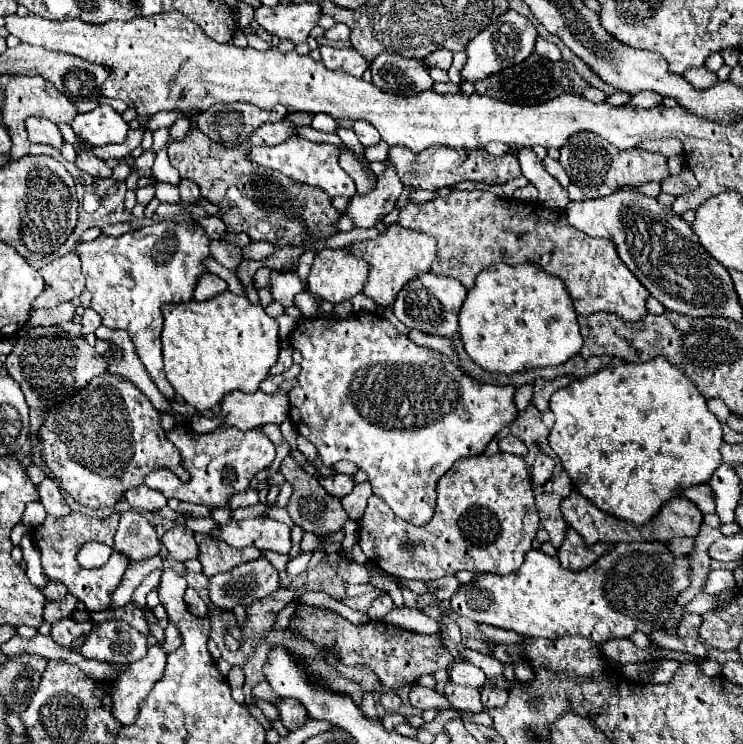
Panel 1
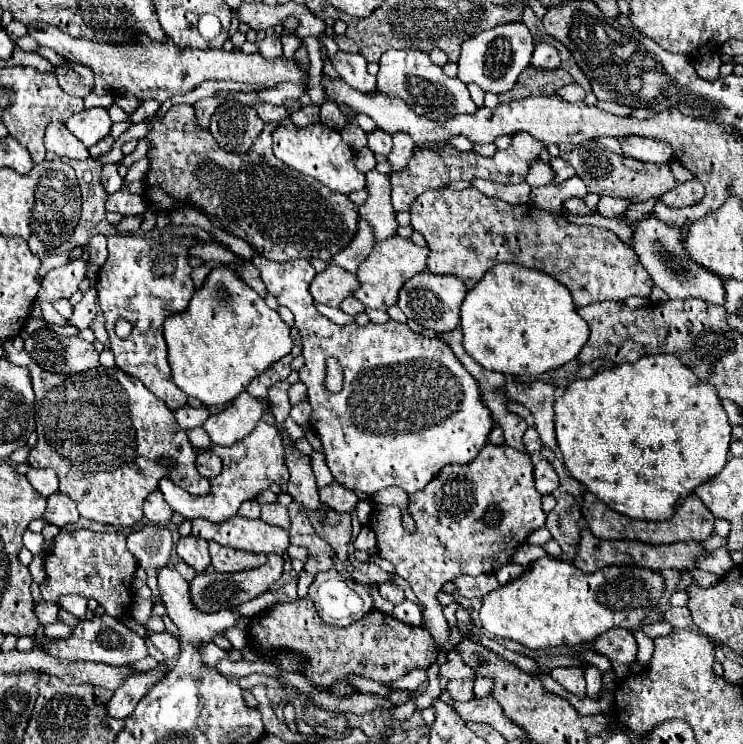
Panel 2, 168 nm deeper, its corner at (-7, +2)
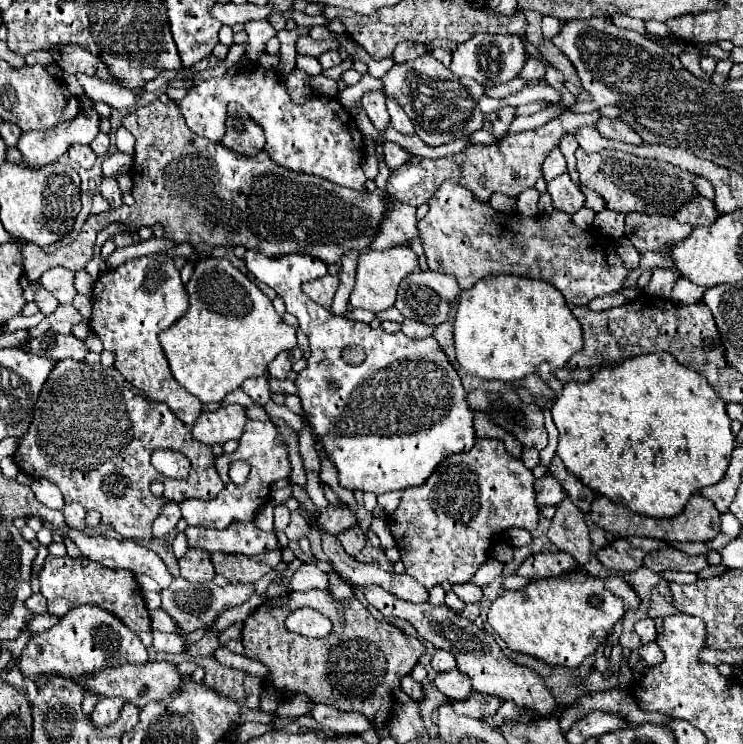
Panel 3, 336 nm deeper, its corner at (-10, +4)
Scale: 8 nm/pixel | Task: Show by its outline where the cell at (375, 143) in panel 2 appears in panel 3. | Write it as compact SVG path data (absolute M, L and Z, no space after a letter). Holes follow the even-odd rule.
M385 141L385 143L383 143L383 157L385 157L387 167L389 167L391 171L395 171L395 169L399 169L399 167L409 159L409 153L407 153L403 147L399 147L397 143Z

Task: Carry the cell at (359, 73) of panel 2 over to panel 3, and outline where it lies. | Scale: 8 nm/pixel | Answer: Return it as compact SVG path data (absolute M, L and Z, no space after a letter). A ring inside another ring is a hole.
M367 91L361 99L363 109L367 111L369 119L373 121L373 125L381 131L389 125L389 113L387 113L387 105L385 105L385 93L383 91Z

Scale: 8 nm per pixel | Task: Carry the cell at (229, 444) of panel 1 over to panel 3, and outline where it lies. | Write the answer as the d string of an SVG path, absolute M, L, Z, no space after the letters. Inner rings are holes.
M249 419L245 425L245 433L239 439L239 447L229 453L229 455L221 455L217 457L217 473L221 475L221 479L225 481L223 491L213 497L211 501L203 501L203 499L187 499L181 501L181 513L183 519L189 525L199 525L199 527L211 527L211 529L225 529L229 527L233 521L253 521L255 513L259 511L259 507L263 507L267 503L267 497L271 493L271 483L277 479L289 479L291 475L291 465L289 465L289 453L287 453L287 443L283 441L283 437L279 435L279 431L275 429L275 425L267 419L267 421L255 421ZM233 461L247 461L251 465L251 473L245 485L237 487L231 483L229 479L229 467Z

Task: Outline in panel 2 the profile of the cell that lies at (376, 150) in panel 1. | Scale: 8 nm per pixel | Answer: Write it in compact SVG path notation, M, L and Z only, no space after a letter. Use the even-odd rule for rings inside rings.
M368 147L354 153L354 162L357 169L364 174L374 169L376 165L375 155Z

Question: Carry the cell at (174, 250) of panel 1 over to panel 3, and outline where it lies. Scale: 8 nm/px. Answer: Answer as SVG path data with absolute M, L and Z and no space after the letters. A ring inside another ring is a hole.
M157 253L125 261L95 281L91 297L91 329L103 341L103 347L115 353L119 373L153 401L167 403L185 425L193 425L201 413L201 401L175 381L157 339L159 331L167 329L189 309L187 289L173 259L167 253Z

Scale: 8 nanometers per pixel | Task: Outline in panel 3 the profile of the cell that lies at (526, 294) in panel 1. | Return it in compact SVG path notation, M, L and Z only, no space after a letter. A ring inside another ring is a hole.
M507 273L483 277L483 281L477 281L471 289L461 291L453 327L459 365L471 375L483 379L497 379L505 383L523 379L529 373L543 375L559 367L565 367L569 359L583 347L581 325L567 307L565 297L551 283L535 281L529 277L515 277Z

